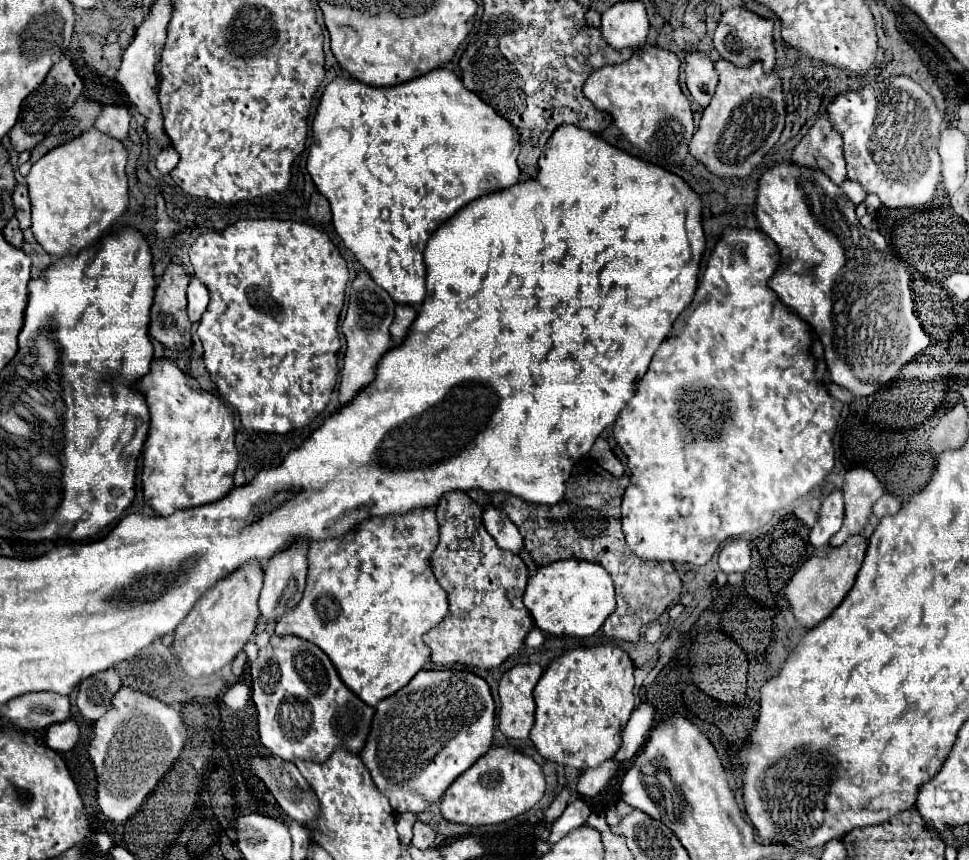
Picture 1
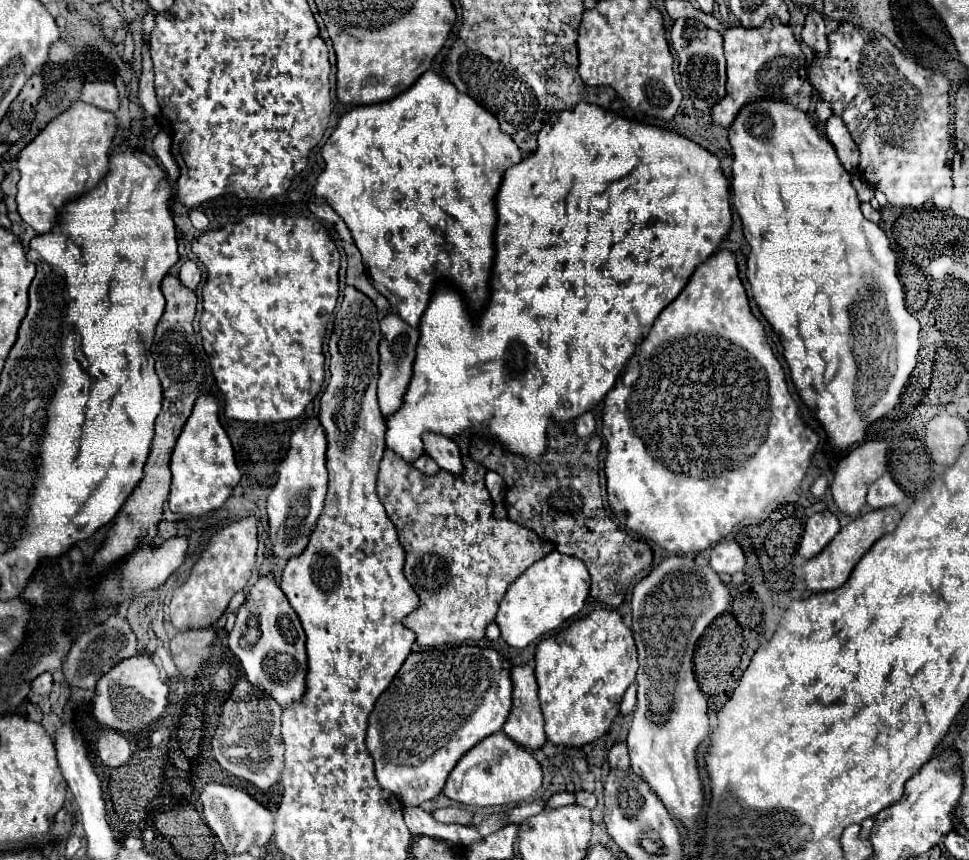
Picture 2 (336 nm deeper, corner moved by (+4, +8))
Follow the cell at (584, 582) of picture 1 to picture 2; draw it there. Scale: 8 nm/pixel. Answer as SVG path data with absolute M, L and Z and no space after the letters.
M557 550L549 552L545 558L533 562L517 578L499 602L495 624L501 630L501 638L513 648L525 648L545 632L559 628L561 622L569 620L583 608L589 594L589 584L591 576L583 562Z

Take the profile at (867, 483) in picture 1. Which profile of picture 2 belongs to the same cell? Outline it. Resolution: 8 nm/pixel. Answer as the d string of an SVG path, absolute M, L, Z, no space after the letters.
M869 440L845 454L845 458L839 462L839 466L835 470L835 478L831 484L835 504L843 514L853 516L865 506L865 496L867 496L869 486L887 472L887 458L889 458L887 442L883 442L883 440Z

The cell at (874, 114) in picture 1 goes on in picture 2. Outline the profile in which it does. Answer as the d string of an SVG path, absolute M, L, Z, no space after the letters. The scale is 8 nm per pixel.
M843 22L829 34L827 56L815 60L815 72L809 74L813 86L833 108L833 114L843 118L855 144L861 150L859 170L871 188L881 190L887 202L901 208L921 208L931 200L933 192L951 184L951 106L949 78L941 72L919 66L907 58L885 36L865 36L863 28Z

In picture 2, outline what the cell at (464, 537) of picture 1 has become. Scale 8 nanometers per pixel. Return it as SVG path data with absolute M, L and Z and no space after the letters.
M461 432L451 438L455 440L455 444L463 454L461 474L439 470L437 474L427 476L389 448L385 448L377 474L379 500L385 506L387 516L395 524L399 542L405 550L403 574L419 596L417 610L413 610L407 618L403 618L403 626L415 632L419 646L481 640L485 636L487 624L493 622L495 618L495 610L507 586L515 578L519 578L533 562L555 550L551 540L541 540L529 528L523 528L511 520L493 518L493 500L485 488L487 468L469 458L471 432Z

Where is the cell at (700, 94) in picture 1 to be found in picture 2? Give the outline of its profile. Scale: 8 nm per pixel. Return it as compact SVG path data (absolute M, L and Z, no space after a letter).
M679 18L675 20L669 32L671 44L679 56L679 74L681 88L693 102L697 110L711 110L725 98L725 56L723 56L723 38L719 32L707 28L703 22L695 18Z

